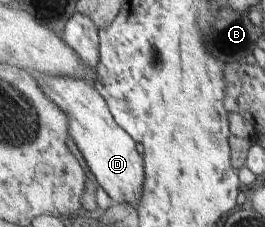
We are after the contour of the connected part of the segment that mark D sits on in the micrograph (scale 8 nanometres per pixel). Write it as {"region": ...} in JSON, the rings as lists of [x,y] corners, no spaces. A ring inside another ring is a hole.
{"region":[[[36,75],[43,91],[64,109],[70,121],[70,135],[77,142],[89,167],[113,204],[127,203],[139,211],[146,171],[144,155],[137,151],[137,140],[117,123],[108,101],[95,85],[79,78]]]}

